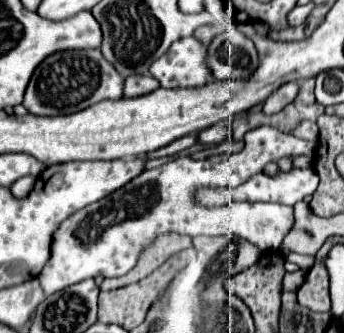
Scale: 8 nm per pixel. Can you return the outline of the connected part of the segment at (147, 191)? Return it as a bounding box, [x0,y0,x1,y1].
[39,125,317,295]

